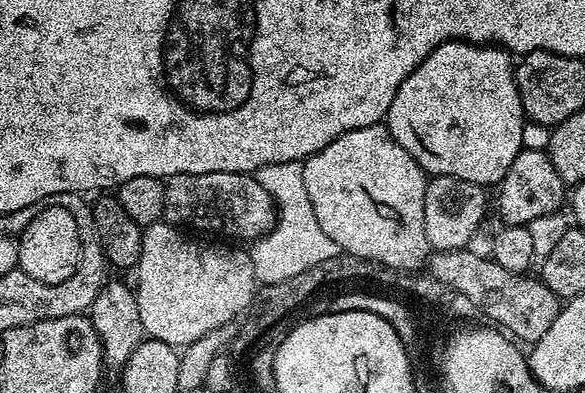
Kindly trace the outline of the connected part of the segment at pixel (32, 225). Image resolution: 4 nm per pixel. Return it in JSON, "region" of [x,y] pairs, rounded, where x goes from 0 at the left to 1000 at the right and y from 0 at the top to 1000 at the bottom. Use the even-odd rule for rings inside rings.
{"region":[[[85,517],[74,524],[43,578],[36,603],[29,606],[29,682],[58,707],[62,718],[80,728],[97,728],[132,697],[140,644],[137,593],[140,575],[126,557],[109,517]]]}

